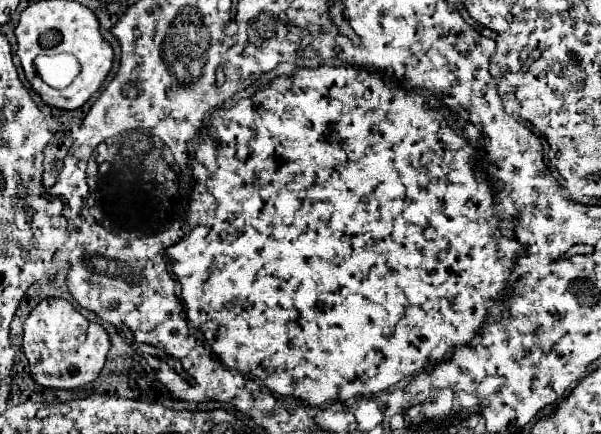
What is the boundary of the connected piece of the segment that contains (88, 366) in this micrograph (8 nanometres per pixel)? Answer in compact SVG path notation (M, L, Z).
M64 298L42 300L24 320L22 350L28 358L32 380L42 388L72 390L94 382L106 362L110 342L100 324L88 322Z

